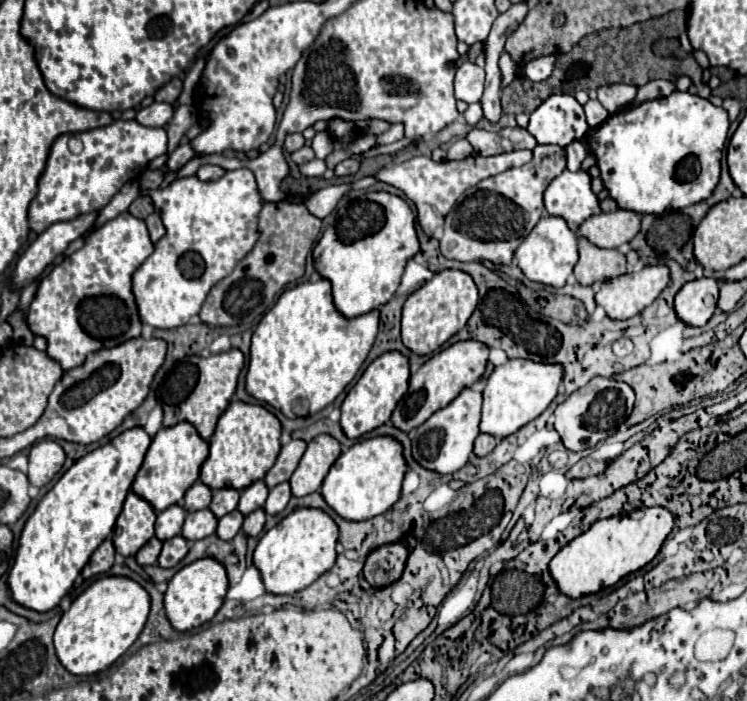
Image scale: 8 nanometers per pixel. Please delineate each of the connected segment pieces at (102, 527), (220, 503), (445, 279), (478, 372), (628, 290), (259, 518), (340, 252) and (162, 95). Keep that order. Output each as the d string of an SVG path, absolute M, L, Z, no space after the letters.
M132 428L132 430L126 430L120 436L116 436L112 440L112 446L104 444L104 446L96 448L94 452L90 452L84 458L80 458L78 462L74 462L74 466L62 474L62 478L54 484L54 488L40 500L40 504L36 506L32 516L26 520L24 530L20 534L16 558L14 558L14 564L12 564L12 568L8 572L8 580L6 580L14 602L22 604L24 608L36 610L36 612L48 612L60 604L62 596L70 590L76 576L88 562L90 554L106 538L110 538L110 534L114 530L114 522L122 510L126 494L130 492L136 472L142 466L148 446L150 446L150 436L142 428Z
M232 488L214 490L214 492L212 492L212 502L210 502L208 510L210 510L216 518L222 518L222 516L230 514L230 512L238 506L238 498L240 498L240 492L238 492L238 490L232 490Z
M442 270L434 274L420 290L412 292L402 310L402 342L408 350L418 356L432 354L446 340L450 340L458 330L462 330L476 310L478 288L470 274L462 270Z
M466 340L466 342L456 342L436 356L432 356L428 362L420 366L420 370L410 378L408 392L404 398L398 402L394 414L392 414L392 426L396 426L402 432L410 432L424 424L436 410L448 406L464 388L470 388L486 370L488 364L488 346L482 342Z
M646 266L640 272L600 284L596 304L602 306L612 320L628 320L650 306L666 288L668 280L670 272L666 266Z
M254 510L252 514L248 514L246 518L244 518L244 524L242 524L242 532L246 534L246 536L258 536L260 532L262 532L262 528L264 528L264 522L266 522L266 514L264 514L264 510Z
M366 192L334 218L318 244L312 258L316 272L330 280L334 306L344 318L356 318L386 304L402 278L404 266L418 252L418 236L410 206L388 192Z
M172 78L164 88L160 88L160 90L156 92L154 98L156 98L156 102L174 104L174 102L178 100L180 92L182 92L182 80L180 80L180 78Z

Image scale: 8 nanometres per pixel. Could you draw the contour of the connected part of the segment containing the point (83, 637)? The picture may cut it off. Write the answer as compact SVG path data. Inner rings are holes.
M104 576L92 582L60 618L54 632L54 648L58 662L76 676L90 676L112 666L140 636L150 612L146 590L120 576Z

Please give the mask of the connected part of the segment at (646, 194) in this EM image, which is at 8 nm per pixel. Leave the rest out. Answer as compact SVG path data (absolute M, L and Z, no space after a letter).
M674 90L666 98L654 102L642 102L642 106L630 106L622 112L610 114L602 124L592 126L584 134L584 142L594 154L604 188L618 208L640 212L640 214L662 214L664 210L680 210L690 204L706 200L720 178L720 158L728 140L730 121L724 108L690 94Z

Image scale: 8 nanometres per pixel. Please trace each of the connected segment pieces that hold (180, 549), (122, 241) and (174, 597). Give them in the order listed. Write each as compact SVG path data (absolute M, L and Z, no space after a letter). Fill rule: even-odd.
M174 536L162 544L162 552L158 556L158 566L160 568L172 568L176 566L188 552L188 544L182 536Z
M122 212L92 232L84 248L70 254L62 264L54 266L54 270L40 282L28 308L28 328L34 336L46 338L46 354L54 358L62 370L82 366L92 352L118 346L140 336L142 322L132 294L132 274L152 252L154 244L144 220L134 218L130 212ZM88 296L114 296L122 300L118 302L120 312L114 318L100 318L102 322L82 322L84 308L80 310L80 304Z
M202 558L184 566L174 574L174 578L168 582L168 588L164 592L164 610L168 622L178 632L186 632L202 626L204 622L212 620L212 616L220 610L226 598L226 590L228 590L226 570L218 560Z

